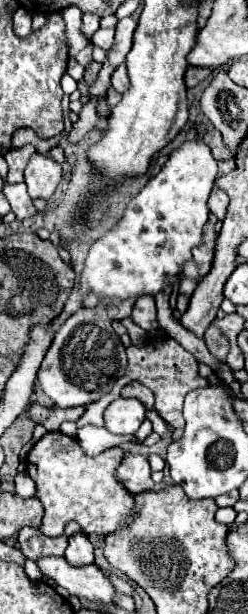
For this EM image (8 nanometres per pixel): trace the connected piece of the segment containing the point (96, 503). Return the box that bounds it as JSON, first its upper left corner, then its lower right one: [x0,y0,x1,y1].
[27,432,133,536]

